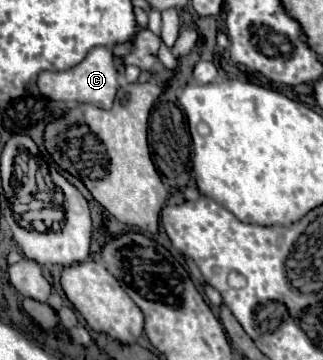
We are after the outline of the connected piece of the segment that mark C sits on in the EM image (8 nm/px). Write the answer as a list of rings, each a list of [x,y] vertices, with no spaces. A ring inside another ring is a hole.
[[[109,47],[93,49],[93,53],[89,53],[89,57],[85,57],[85,61],[81,61],[81,65],[75,65],[73,69],[57,71],[57,73],[51,73],[51,71],[39,73],[37,87],[45,97],[55,101],[91,103],[101,109],[111,109],[115,95],[119,91],[119,71],[115,65],[115,55]]]

